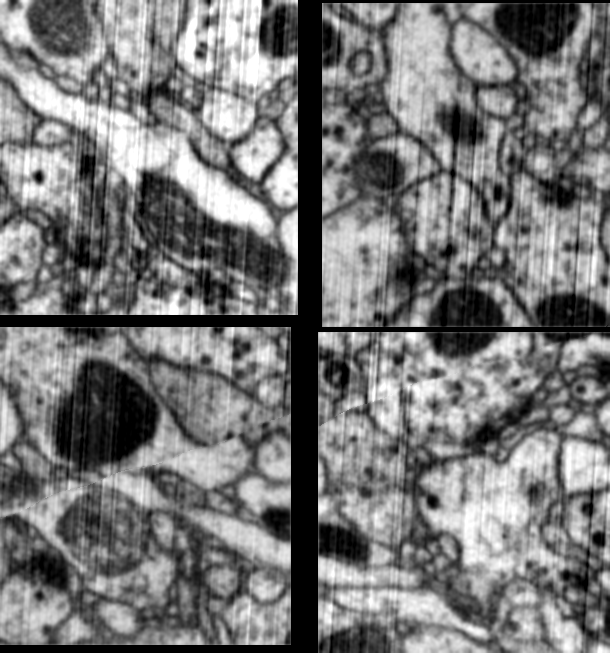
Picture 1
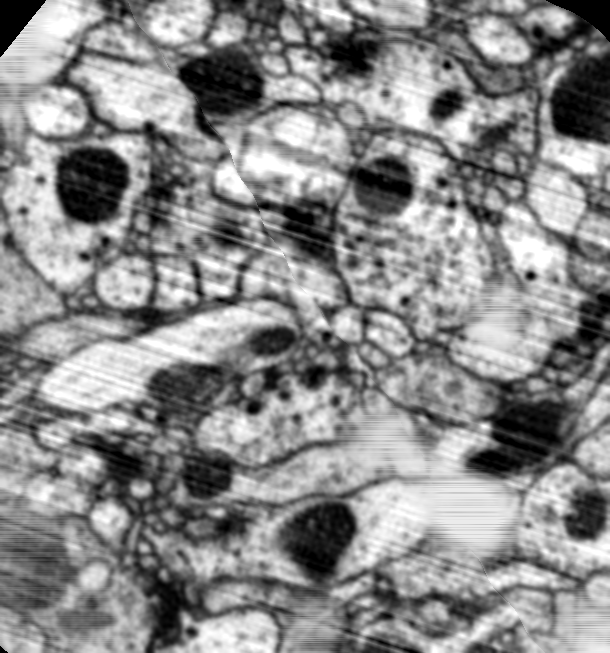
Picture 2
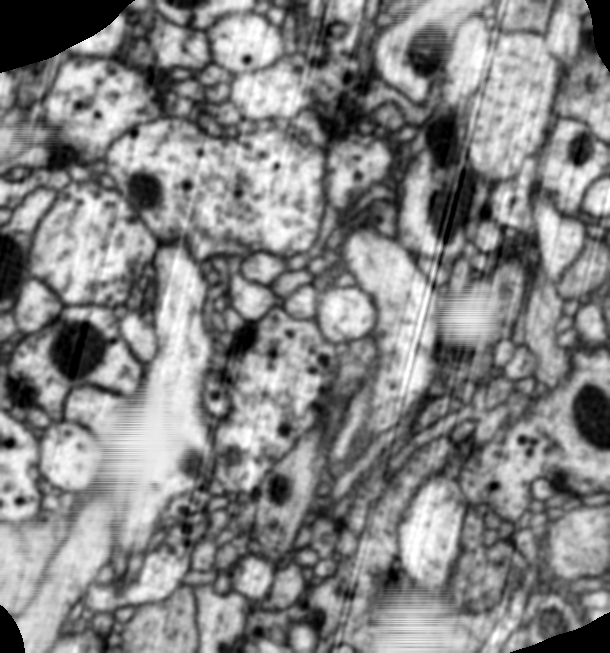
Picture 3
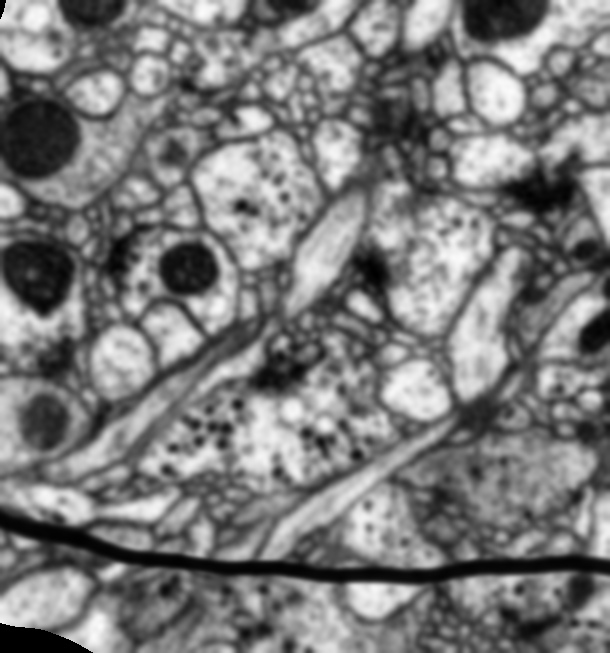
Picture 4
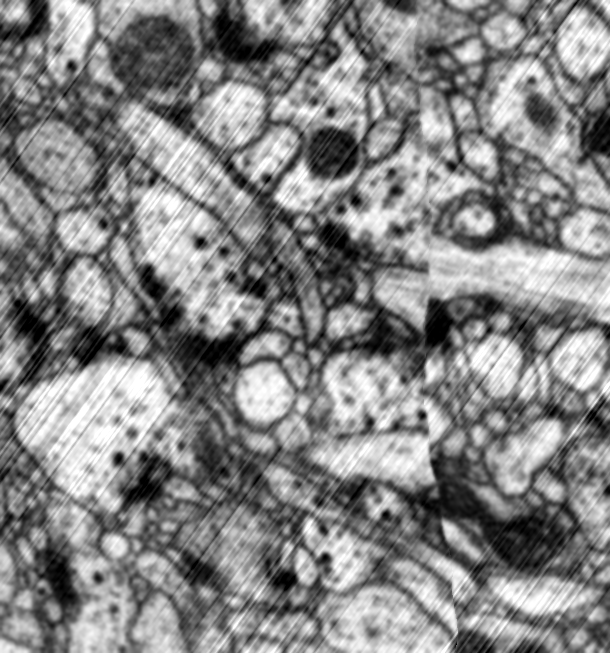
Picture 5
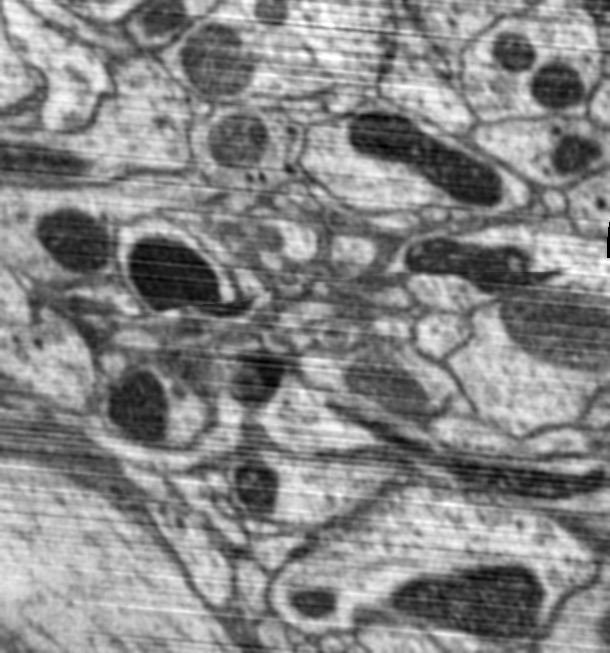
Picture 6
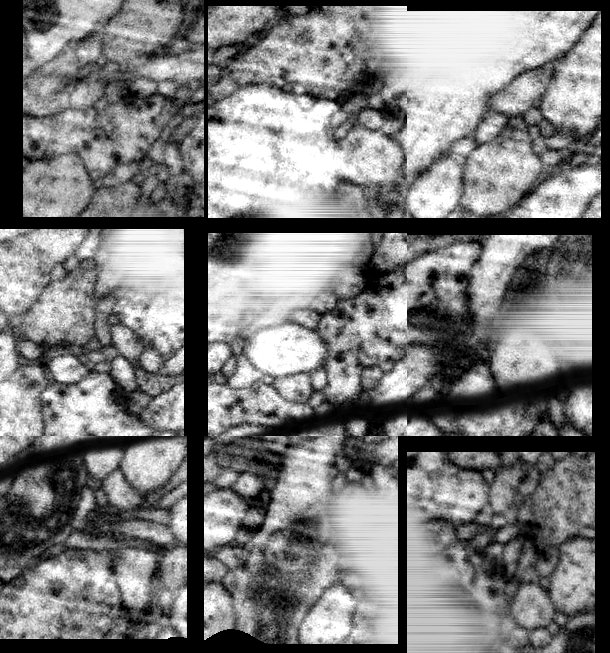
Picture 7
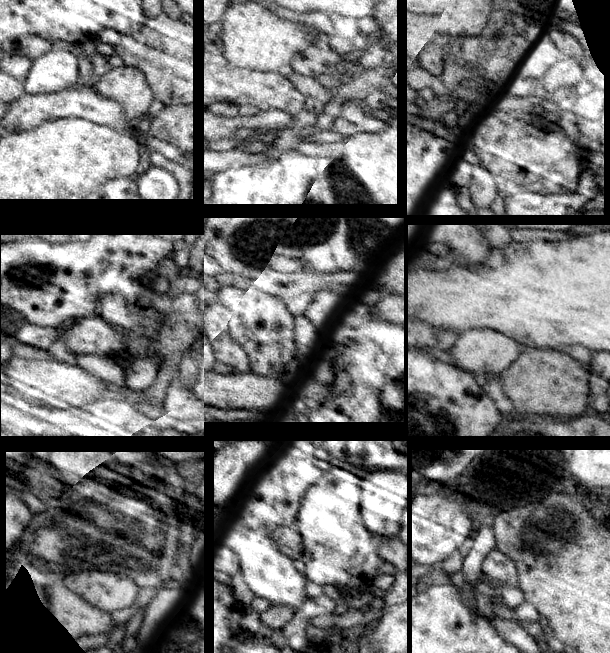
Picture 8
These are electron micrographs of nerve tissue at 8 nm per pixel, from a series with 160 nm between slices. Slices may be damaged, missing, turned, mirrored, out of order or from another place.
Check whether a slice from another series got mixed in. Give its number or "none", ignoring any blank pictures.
6

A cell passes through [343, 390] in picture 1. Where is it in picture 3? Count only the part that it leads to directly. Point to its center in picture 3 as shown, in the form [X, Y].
[252, 301]

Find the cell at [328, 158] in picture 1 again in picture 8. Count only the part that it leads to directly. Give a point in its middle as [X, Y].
[339, 550]

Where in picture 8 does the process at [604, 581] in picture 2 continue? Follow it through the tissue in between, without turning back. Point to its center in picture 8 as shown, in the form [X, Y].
[53, 70]

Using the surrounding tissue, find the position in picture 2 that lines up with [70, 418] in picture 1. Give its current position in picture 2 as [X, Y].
[283, 581]

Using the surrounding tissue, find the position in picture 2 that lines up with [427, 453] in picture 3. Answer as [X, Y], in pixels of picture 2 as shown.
[315, 586]

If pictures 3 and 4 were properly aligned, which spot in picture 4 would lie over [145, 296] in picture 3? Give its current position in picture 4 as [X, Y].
[273, 268]

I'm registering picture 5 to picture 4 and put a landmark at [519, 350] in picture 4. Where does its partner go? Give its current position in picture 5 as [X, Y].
[330, 498]

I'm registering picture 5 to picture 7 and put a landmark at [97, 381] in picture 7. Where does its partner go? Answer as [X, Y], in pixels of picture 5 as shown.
[316, 531]

